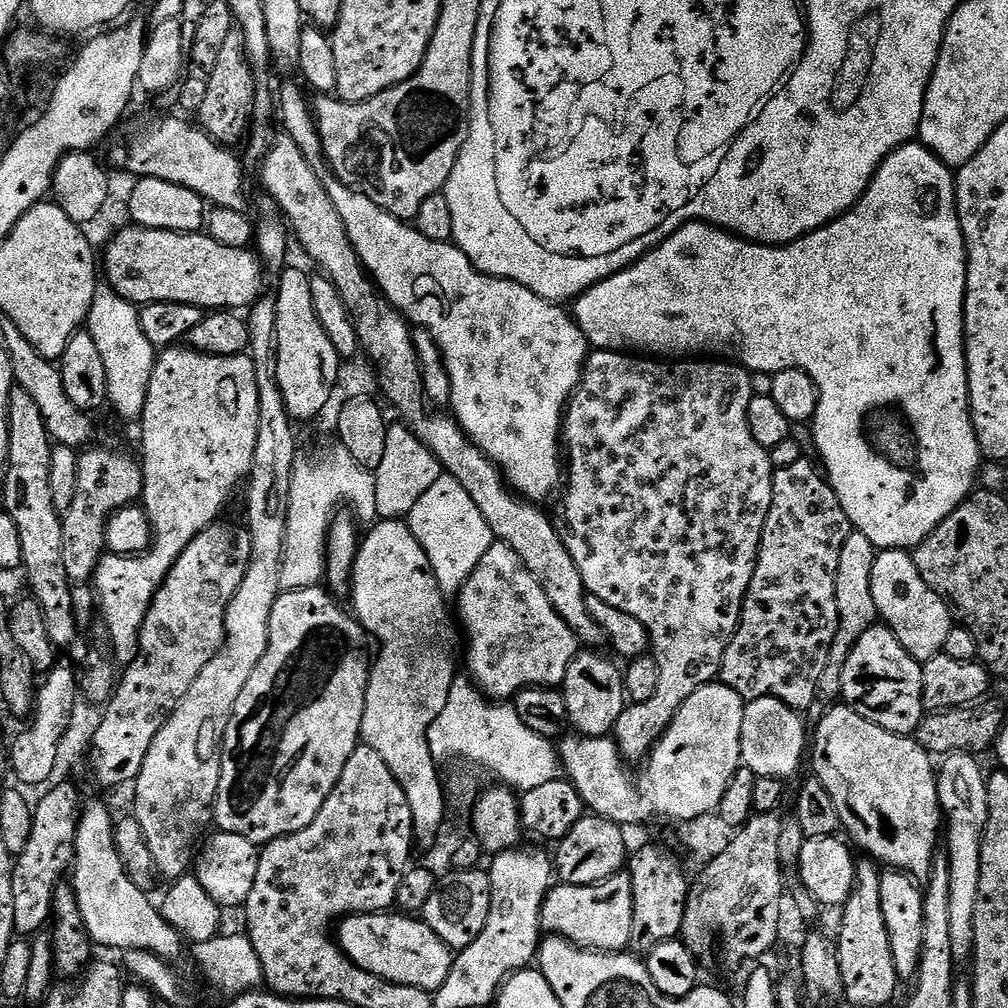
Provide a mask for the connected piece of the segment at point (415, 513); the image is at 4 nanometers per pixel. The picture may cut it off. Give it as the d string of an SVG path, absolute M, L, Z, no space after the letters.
M441 474L438 482L434 482L434 486L430 486L422 498L418 498L406 523L425 550L438 586L448 598L459 593L460 587L468 581L470 574L474 574L478 562L482 562L486 550L490 550L494 542L490 526L486 526L486 518L482 518L482 510L474 506L462 482L447 474Z

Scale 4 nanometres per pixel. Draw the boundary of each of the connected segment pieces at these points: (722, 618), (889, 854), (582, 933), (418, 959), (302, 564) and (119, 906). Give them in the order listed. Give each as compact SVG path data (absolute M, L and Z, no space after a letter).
M596 350L584 363L584 377L580 379L580 385L573 392L568 400L568 407L564 410L562 421L562 452L566 457L566 483L562 488L564 545L566 550L570 550L570 558L574 558L574 566L578 566L578 574L582 574L584 588L593 601L614 606L638 618L638 622L646 626L650 652L658 662L658 690L654 690L654 698L646 698L644 704L629 703L622 710L622 714L618 714L614 739L621 756L628 762L647 761L652 748L670 726L674 714L682 710L682 702L686 702L686 698L690 698L694 690L713 683L719 677L724 651L728 649L728 643L732 641L732 636L740 625L744 595L748 592L756 569L762 530L772 501L774 471L769 449L758 446L758 442L754 442L754 434L750 434L748 411L753 397L751 376L752 373L747 368L723 358L671 360L649 358L643 354Z
M847 706L839 707L840 708L829 707L824 715L815 721L816 733L814 733L813 736L811 733L810 736L811 775L817 776L822 782L822 786L826 786L826 790L830 793L830 798L834 798L834 806L838 810L841 829L843 829L845 833L848 831L849 837L847 836L847 839L851 841L857 849L860 847L861 850L864 851L863 855L865 857L871 858L877 865L887 866L889 869L898 872L906 872L917 882L927 881L928 877L932 874L932 862L938 855L936 843L938 843L939 840L941 843L942 840L942 813L940 810L940 799L938 798L938 786L936 785L937 769L934 767L933 757L912 736L899 736L890 730L882 730L882 726L874 726L874 722L862 718L862 714L858 714L854 709Z
M627 871L615 872L601 884L574 886L573 884L557 883L548 892L542 906L540 927L545 933L561 936L577 944L580 948L591 948L594 952L622 952L630 945L630 929L634 926L634 898Z
M369 912L343 917L338 924L340 948L359 968L378 978L389 980L391 984L421 988L429 994L436 993L442 982L446 982L446 974L450 974L453 949L448 948L423 919L412 914L392 915Z
M338 442L312 448L309 452L301 451L294 462L290 478L290 502L280 579L283 591L315 588L321 583L328 571L328 531L337 515L336 507L339 504L349 504L357 521L375 521L378 510L375 471L358 466L350 450L346 450L346 446Z
M104 804L83 805L76 831L76 858L71 876L70 883L76 889L82 920L86 922L93 945L153 952L169 962L176 962L184 948L186 952L184 937L167 924L159 907L148 901L149 893L138 887L125 872L116 849L114 815Z

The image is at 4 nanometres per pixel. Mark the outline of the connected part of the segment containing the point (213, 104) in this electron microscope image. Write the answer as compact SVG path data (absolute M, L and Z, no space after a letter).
M234 30L226 38L226 46L218 54L218 63L207 73L208 89L206 102L202 102L198 113L199 127L209 137L222 138L225 145L231 146L245 139L246 129L253 123L256 110L257 73L253 72L244 53L244 39Z

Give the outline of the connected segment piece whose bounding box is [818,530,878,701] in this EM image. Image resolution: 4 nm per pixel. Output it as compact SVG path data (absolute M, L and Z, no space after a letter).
M849 531L846 542L842 542L842 555L838 558L838 574L836 575L836 601L838 602L838 630L834 642L830 646L828 665L820 679L819 699L832 700L841 695L840 679L846 666L846 658L850 658L850 650L858 642L866 630L877 623L878 617L874 606L874 590L870 590L870 574L874 570L874 562L878 549L866 538L866 534Z

